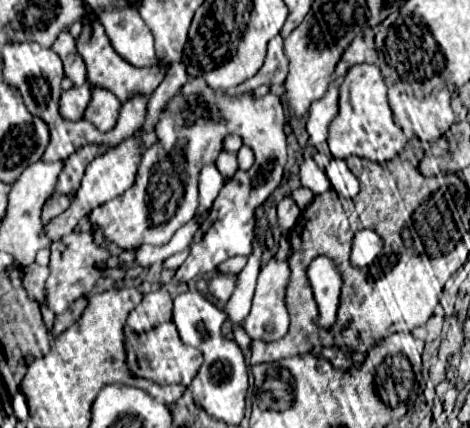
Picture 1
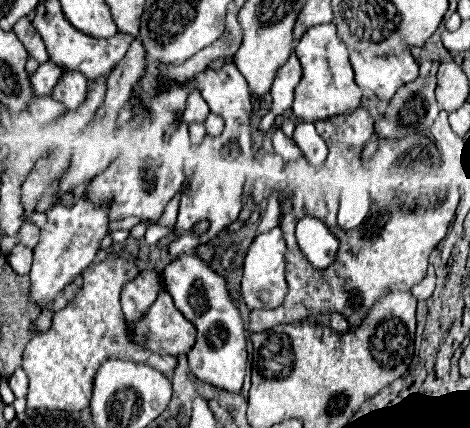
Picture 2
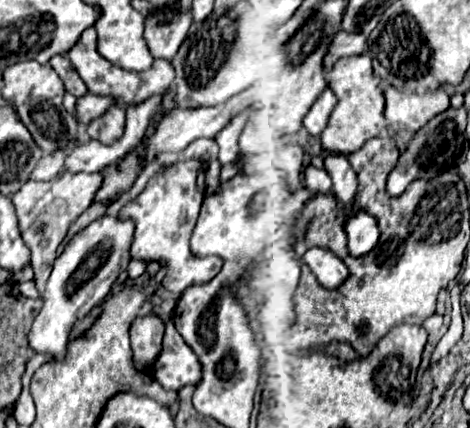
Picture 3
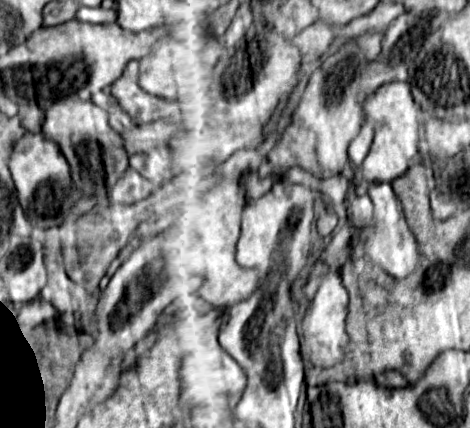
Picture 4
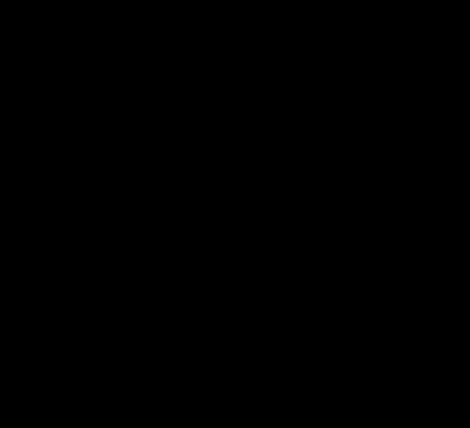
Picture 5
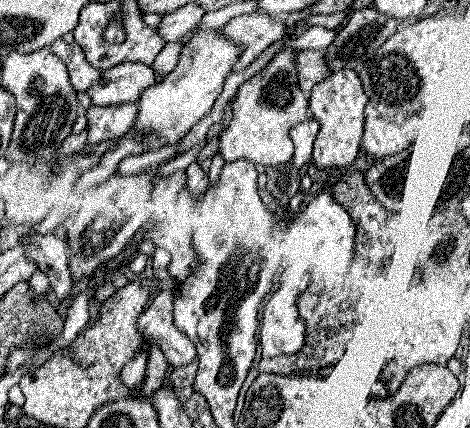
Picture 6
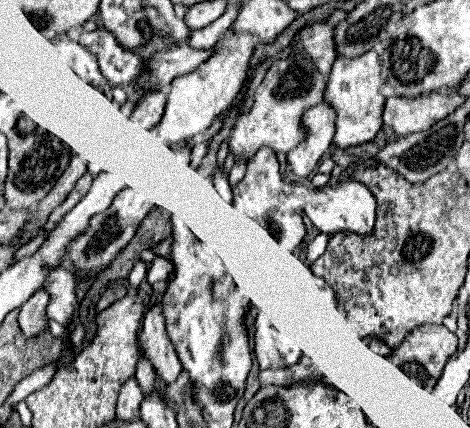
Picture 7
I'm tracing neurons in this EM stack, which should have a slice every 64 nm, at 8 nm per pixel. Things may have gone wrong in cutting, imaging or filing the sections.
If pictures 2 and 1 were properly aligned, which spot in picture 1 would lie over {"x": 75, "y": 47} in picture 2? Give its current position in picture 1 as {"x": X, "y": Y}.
{"x": 112, "y": 72}

